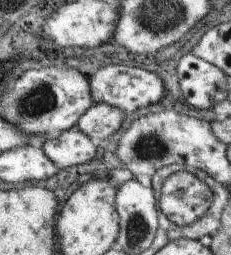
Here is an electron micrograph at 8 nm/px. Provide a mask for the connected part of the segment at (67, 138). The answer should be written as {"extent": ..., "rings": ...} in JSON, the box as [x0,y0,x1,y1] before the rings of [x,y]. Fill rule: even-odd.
{"extent":[42,129,96,169],"rings":[[[71,129],[46,139],[42,152],[56,168],[63,169],[90,162],[96,156],[96,147],[86,134]]]}

